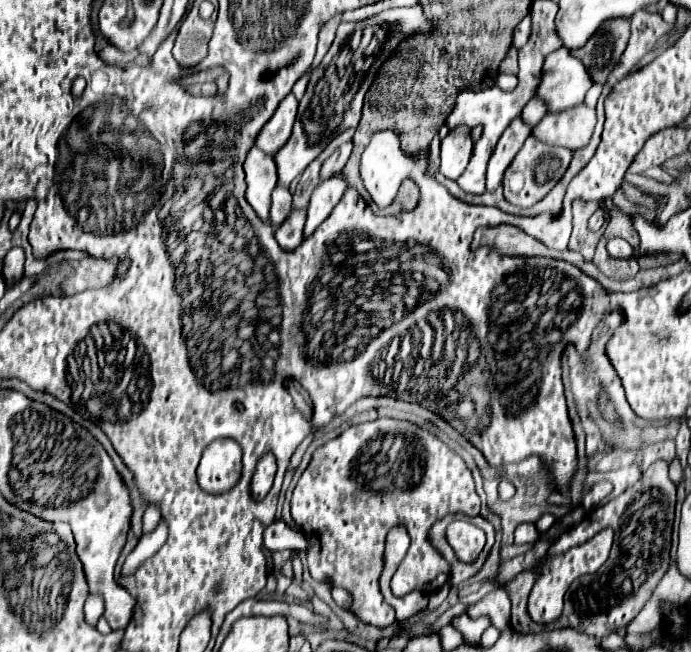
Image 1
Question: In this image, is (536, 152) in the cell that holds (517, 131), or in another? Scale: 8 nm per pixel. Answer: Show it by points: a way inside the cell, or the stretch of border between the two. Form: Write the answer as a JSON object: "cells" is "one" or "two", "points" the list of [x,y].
{"cells":"two","points":[[502,187],[506,169],[508,169],[510,163],[512,163],[514,157],[516,157],[518,151],[524,146],[526,139],[531,134]]}

